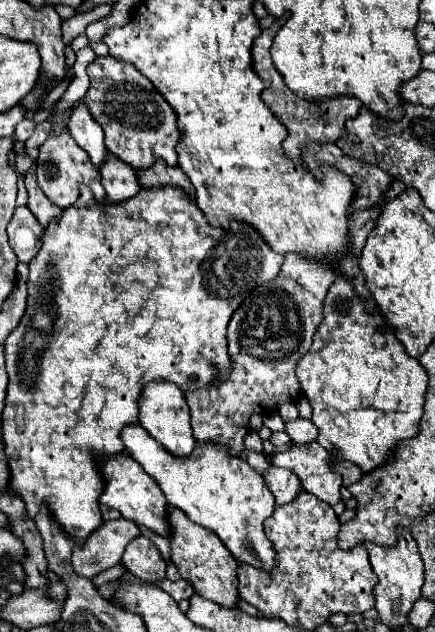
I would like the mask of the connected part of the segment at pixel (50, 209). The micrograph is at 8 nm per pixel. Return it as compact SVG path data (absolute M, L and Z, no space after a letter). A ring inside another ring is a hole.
M31 166L31 170L25 174L25 188L27 188L27 194L29 194L29 202L27 202L27 208L37 216L39 224L43 228L47 228L47 224L55 218L59 218L63 214L61 208L57 208L43 192L41 188L37 186L37 178L35 178L35 166Z

